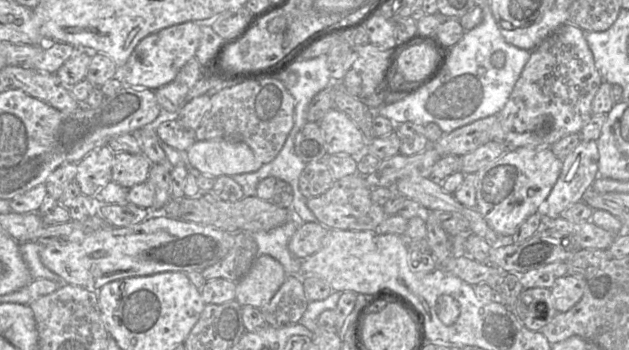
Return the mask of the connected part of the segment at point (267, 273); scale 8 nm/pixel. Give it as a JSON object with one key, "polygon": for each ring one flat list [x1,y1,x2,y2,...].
{"polygon":[[259,255,249,272,237,282,236,299,241,305,262,308,277,293,287,274,270,255]]}

